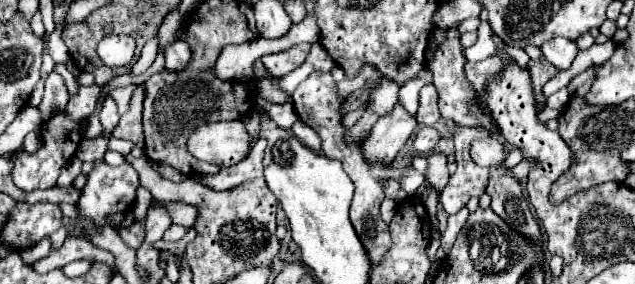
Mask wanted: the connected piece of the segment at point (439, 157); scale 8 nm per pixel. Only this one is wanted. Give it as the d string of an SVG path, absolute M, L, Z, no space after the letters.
M430 153L428 157L428 171L426 171L426 181L434 189L442 189L448 183L448 167L446 167L446 153Z

